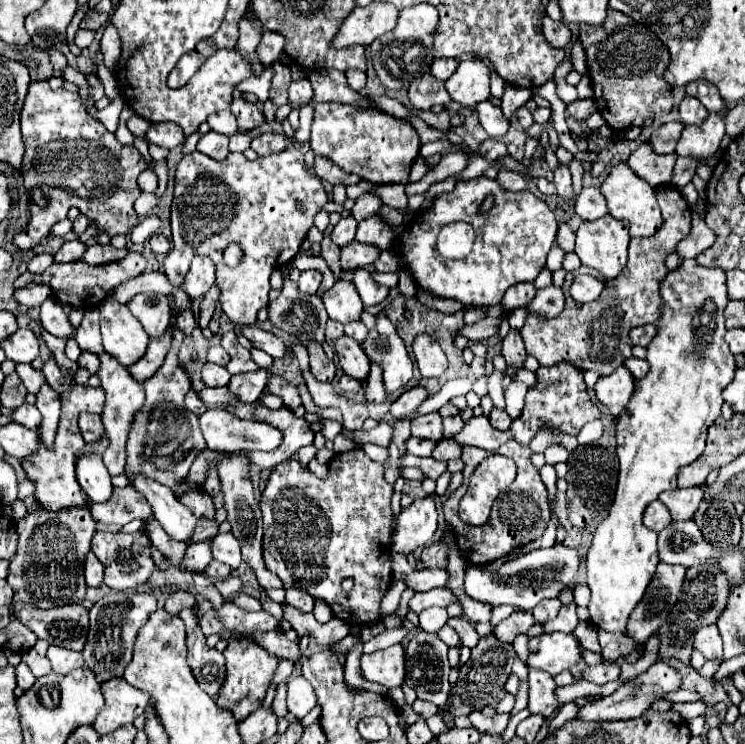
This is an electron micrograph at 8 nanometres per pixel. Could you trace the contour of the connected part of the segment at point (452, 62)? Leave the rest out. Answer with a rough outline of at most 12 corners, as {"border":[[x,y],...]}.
{"border":[[435,59],[431,75],[445,81],[455,73],[457,59]]}

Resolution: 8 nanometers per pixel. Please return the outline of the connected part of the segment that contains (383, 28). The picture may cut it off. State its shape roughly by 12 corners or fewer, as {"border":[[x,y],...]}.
{"border":[[389,3],[357,7],[339,27],[337,49],[369,47],[393,31]]}

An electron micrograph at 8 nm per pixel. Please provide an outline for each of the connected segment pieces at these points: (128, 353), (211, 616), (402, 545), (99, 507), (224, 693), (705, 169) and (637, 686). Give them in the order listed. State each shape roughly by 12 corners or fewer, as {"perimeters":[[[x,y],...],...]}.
{"perimeters":[[[99,305],[105,351],[125,367],[149,341],[127,305]],[[233,603],[209,609],[199,619],[203,635],[223,629],[251,635],[277,629],[267,611],[249,613]],[[435,495],[399,515],[393,551],[411,553],[437,531]],[[129,485],[93,503],[99,523],[123,527],[151,517],[147,499]],[[229,643],[217,705],[239,721],[263,705],[279,659]],[[711,113],[701,127],[685,127],[677,143],[679,157],[699,161],[697,175],[709,181],[707,159],[725,135],[725,123]],[[657,661],[615,693],[583,705],[581,721],[647,713],[681,687],[675,667]]]}

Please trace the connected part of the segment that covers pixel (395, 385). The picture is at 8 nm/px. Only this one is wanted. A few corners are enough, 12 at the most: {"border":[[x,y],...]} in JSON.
{"border":[[385,313],[363,349],[383,367],[387,393],[411,379],[405,343]]}

